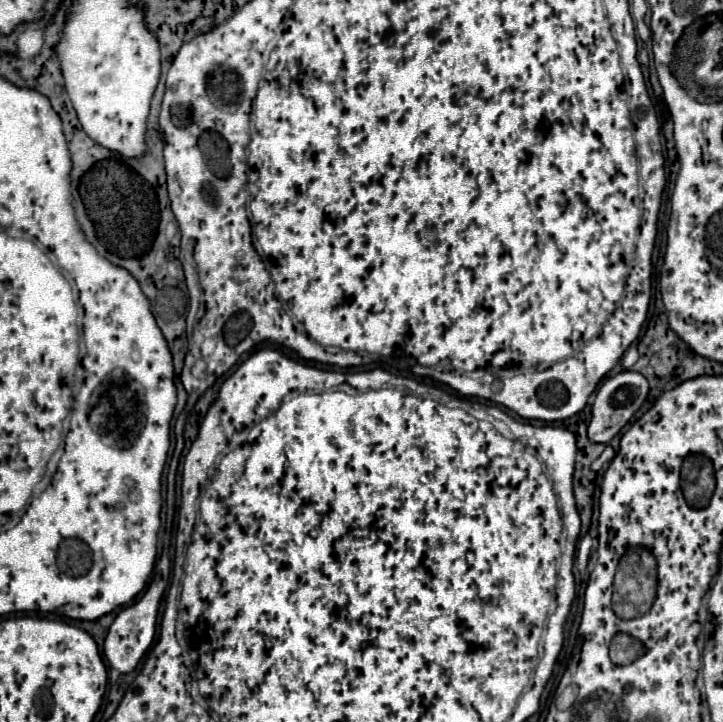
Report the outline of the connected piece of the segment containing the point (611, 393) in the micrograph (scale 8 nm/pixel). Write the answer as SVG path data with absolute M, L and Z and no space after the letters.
M624 370L616 376L606 378L604 384L596 392L596 400L592 406L592 422L588 426L588 438L592 442L600 442L600 444L610 442L632 420L632 416L640 410L640 406L648 398L648 390L650 390L648 380L640 372Z

